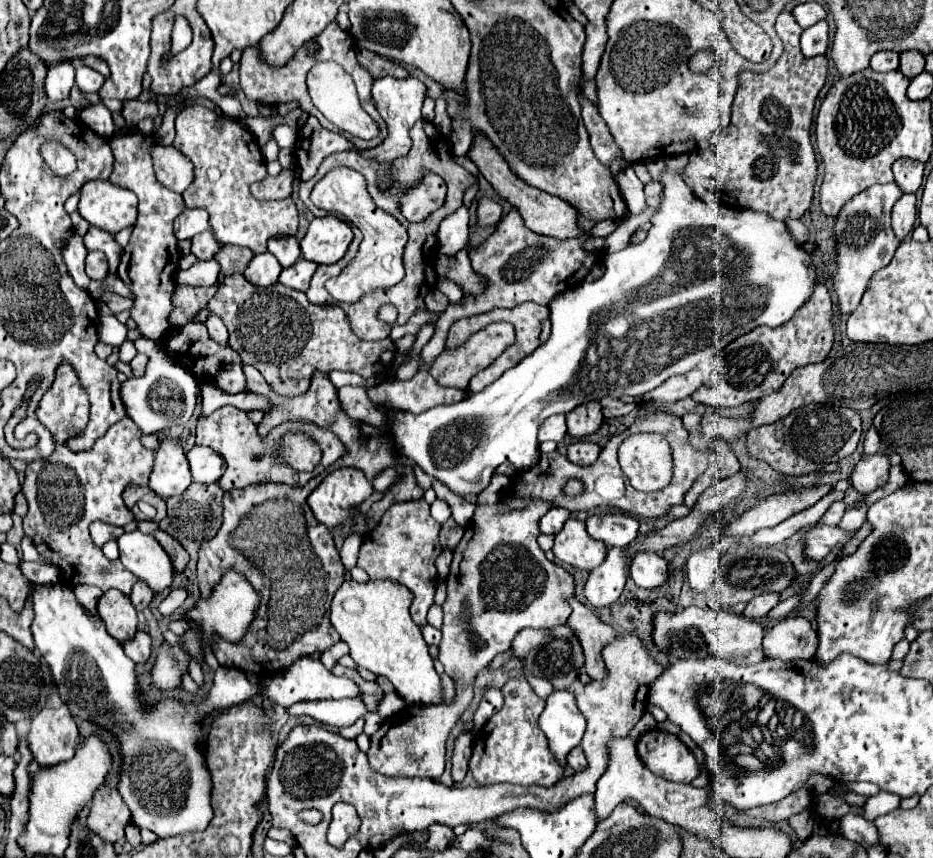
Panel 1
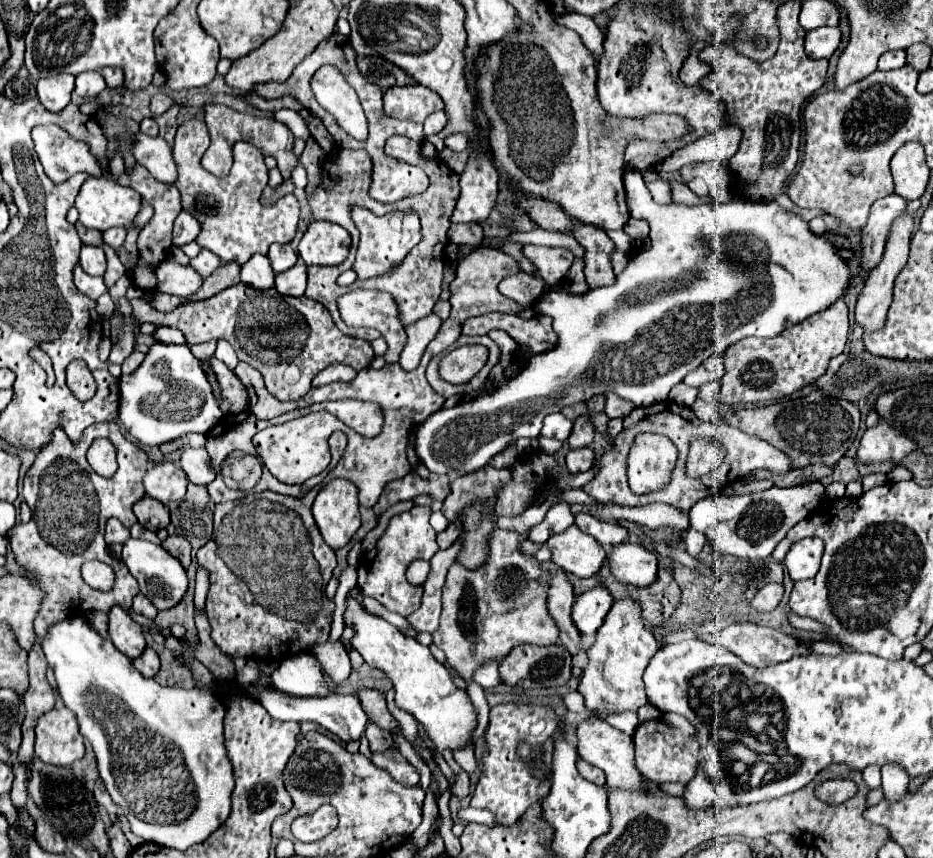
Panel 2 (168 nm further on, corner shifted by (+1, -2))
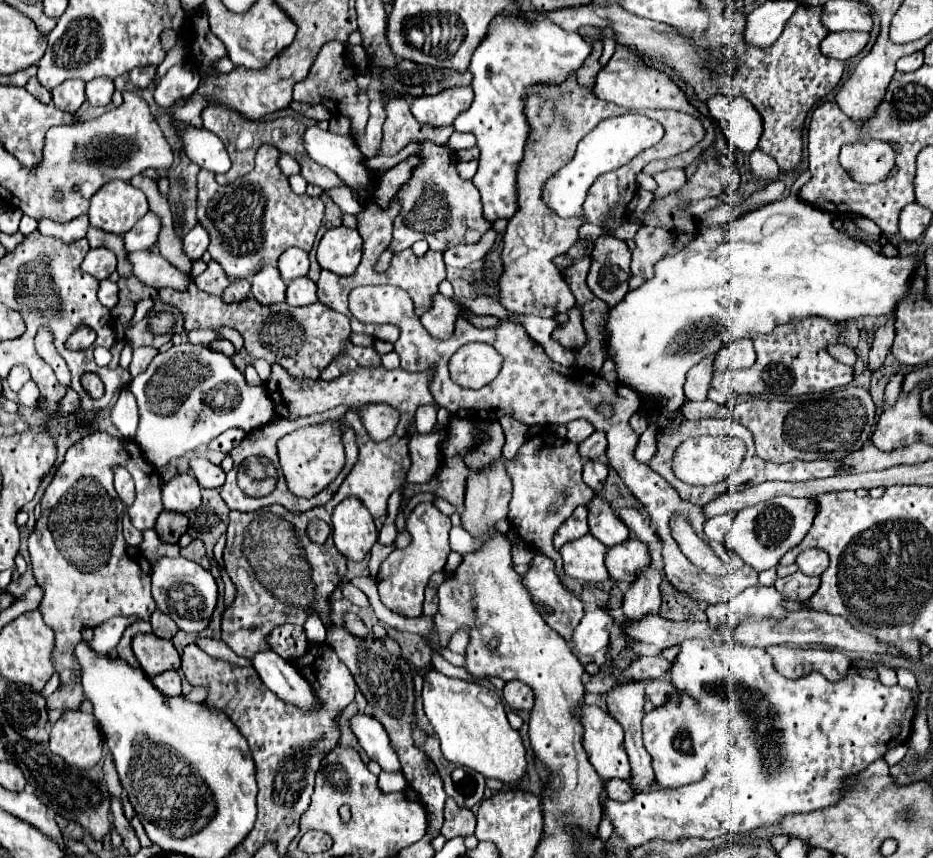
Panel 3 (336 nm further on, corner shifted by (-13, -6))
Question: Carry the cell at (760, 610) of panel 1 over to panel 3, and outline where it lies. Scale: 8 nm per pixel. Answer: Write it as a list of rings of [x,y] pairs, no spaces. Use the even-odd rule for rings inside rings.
[[[800,570],[778,578],[776,580],[776,590],[788,598],[796,598],[796,600],[810,600],[812,594],[816,594],[816,590],[820,588],[820,576],[806,576]]]

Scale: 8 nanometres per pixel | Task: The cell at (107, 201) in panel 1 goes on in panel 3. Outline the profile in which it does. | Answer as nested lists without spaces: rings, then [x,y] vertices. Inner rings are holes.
[[[112,180],[92,196],[88,218],[90,226],[122,236],[146,212],[148,202],[142,190],[134,188],[130,182]]]

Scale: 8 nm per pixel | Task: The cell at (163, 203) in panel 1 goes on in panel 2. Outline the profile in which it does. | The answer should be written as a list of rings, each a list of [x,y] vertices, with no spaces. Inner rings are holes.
[[[134,164],[130,170],[124,170],[116,182],[120,182],[122,186],[134,188],[142,200],[150,206],[154,206],[154,216],[150,218],[150,222],[140,230],[138,236],[138,262],[136,268],[132,270],[132,282],[142,288],[142,290],[156,290],[156,276],[154,276],[154,266],[158,266],[160,262],[164,262],[170,254],[172,248],[172,224],[174,218],[178,216],[178,212],[182,210],[180,206],[180,192],[168,184],[162,184],[158,180],[154,180],[150,176],[150,172],[142,166],[142,164]]]

